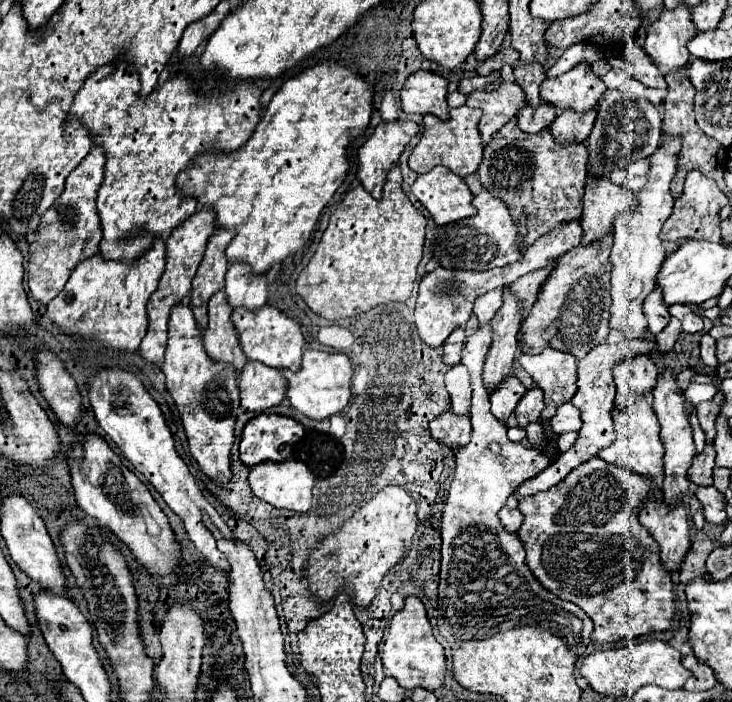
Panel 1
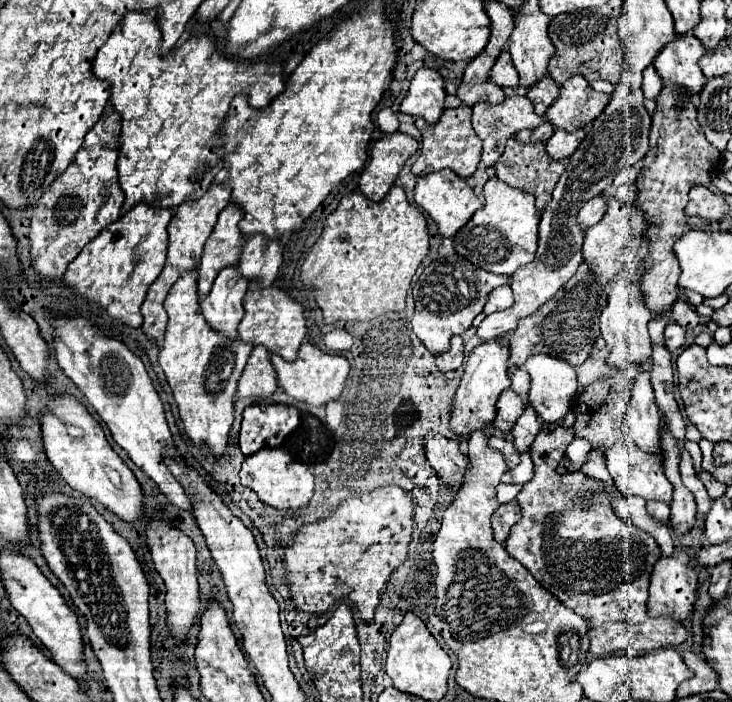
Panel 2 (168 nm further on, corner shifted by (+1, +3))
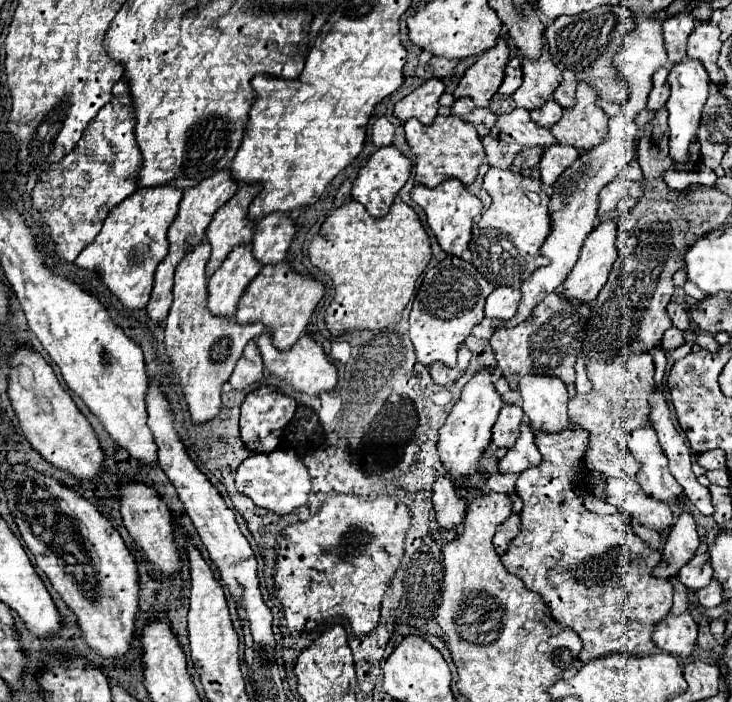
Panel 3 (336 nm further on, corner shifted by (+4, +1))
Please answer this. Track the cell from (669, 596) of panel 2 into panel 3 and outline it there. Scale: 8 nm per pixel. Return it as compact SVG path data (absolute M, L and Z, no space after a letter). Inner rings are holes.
M686 610L680 616L668 614L662 622L658 622L652 640L658 648L666 650L668 654L688 658L694 652L696 634L698 634L698 626L692 620L690 610Z

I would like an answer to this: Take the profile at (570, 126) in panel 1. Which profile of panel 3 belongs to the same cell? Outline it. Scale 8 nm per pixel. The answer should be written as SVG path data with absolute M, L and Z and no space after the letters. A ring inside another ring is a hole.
M554 144L550 146L538 168L540 168L540 180L546 184L546 186L552 186L554 180L574 162L574 158L578 158L578 150L572 148L572 146L560 146L560 144Z

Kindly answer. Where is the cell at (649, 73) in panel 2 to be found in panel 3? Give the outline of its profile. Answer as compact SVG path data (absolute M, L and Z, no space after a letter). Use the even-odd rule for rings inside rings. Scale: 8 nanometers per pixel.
M664 66L662 70L658 70L658 72L654 74L654 86L652 86L652 92L650 92L650 96L648 96L648 104L646 104L646 108L652 110L652 112L664 108L666 102L668 102L668 96L670 96L668 70L670 70L670 68Z

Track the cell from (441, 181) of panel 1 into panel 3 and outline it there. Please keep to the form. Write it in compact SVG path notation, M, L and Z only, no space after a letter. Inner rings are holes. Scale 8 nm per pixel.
M448 178L444 182L440 182L436 188L426 188L426 186L416 186L412 190L412 200L426 212L428 218L428 226L432 228L440 248L446 254L454 254L454 256L462 256L462 252L466 250L470 236L472 236L472 224L474 218L482 212L482 202L478 196L470 194L466 190L466 186L454 178Z

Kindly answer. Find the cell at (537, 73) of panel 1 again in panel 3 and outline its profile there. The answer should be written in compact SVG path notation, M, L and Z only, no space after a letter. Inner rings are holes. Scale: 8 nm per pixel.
M550 98L546 102L546 106L538 108L538 110L532 110L530 112L532 120L538 124L538 126L544 126L544 128L550 128L554 126L554 122L558 122L558 118L562 118L562 108Z

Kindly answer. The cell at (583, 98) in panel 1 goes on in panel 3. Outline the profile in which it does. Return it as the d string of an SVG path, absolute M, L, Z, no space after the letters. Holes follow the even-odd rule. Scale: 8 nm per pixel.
M586 82L578 84L576 106L564 110L564 116L558 124L550 128L554 138L560 144L568 144L580 150L590 150L606 138L608 116L596 104L598 92Z

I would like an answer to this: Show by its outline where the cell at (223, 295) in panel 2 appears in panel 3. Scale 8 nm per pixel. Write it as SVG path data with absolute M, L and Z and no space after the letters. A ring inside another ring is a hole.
M252 244L234 246L232 254L222 262L222 266L210 278L208 306L212 314L226 318L234 316L246 286L262 270L262 264L254 258L250 246Z

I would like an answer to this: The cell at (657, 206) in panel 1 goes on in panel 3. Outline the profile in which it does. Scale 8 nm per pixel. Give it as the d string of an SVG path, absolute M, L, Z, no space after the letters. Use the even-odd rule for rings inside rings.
M648 354L614 358L608 362L590 362L586 366L588 378L594 386L590 394L576 394L568 402L568 414L572 424L590 432L590 444L586 450L586 468L602 472L604 476L624 478L636 476L640 466L630 448L626 446L626 434L644 426L650 416L648 396L654 392L654 360Z

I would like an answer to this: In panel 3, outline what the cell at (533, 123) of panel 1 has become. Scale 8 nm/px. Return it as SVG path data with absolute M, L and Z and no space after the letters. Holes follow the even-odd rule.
M536 146L536 148L528 148L528 150L522 150L522 152L516 156L514 166L516 166L518 172L530 170L530 168L538 166L540 158L542 158L542 148L538 148L538 146Z

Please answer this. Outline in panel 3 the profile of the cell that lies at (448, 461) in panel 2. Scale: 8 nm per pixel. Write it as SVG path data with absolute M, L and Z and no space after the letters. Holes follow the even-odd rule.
M440 476L432 486L432 504L436 522L442 530L454 530L466 516L466 504L456 494L454 482L448 476Z

